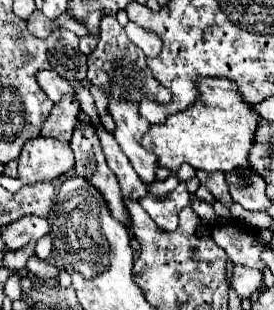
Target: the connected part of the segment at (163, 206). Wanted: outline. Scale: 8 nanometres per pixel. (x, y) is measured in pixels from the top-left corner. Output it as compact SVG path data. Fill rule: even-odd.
M180 183L174 191L170 191L164 197L154 197L148 193L144 199L140 199L140 205L154 219L154 223L164 231L172 231L178 227L178 213L188 203L190 203L190 193L186 191L184 183Z

